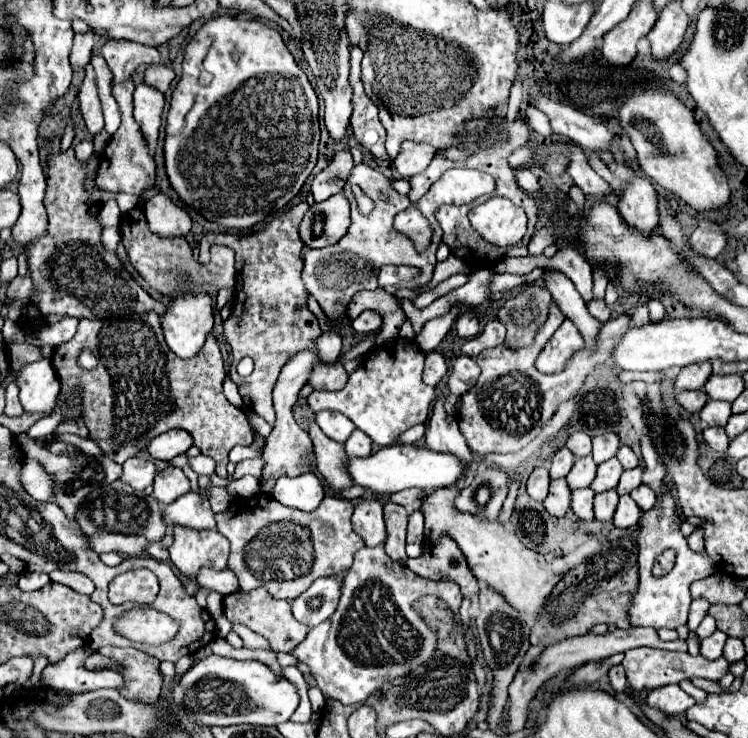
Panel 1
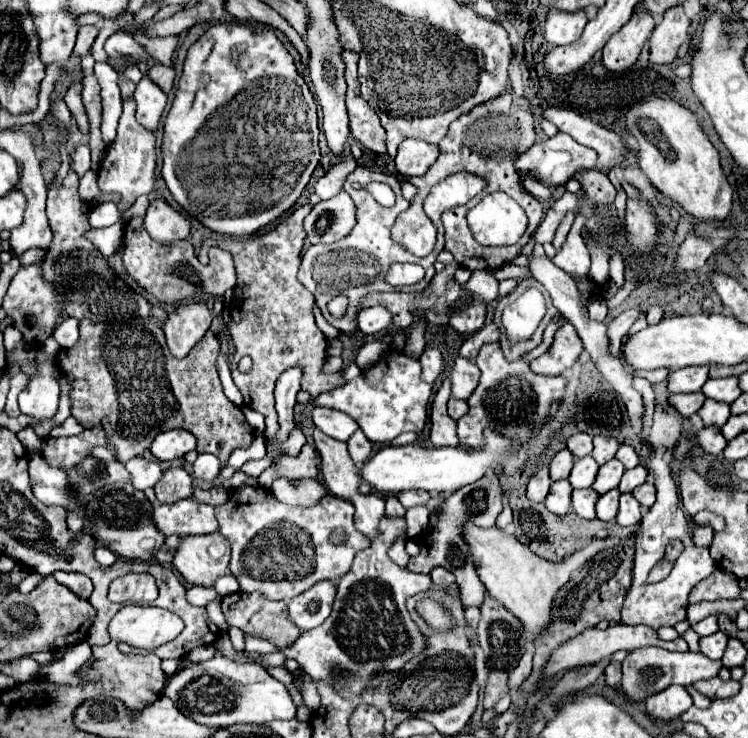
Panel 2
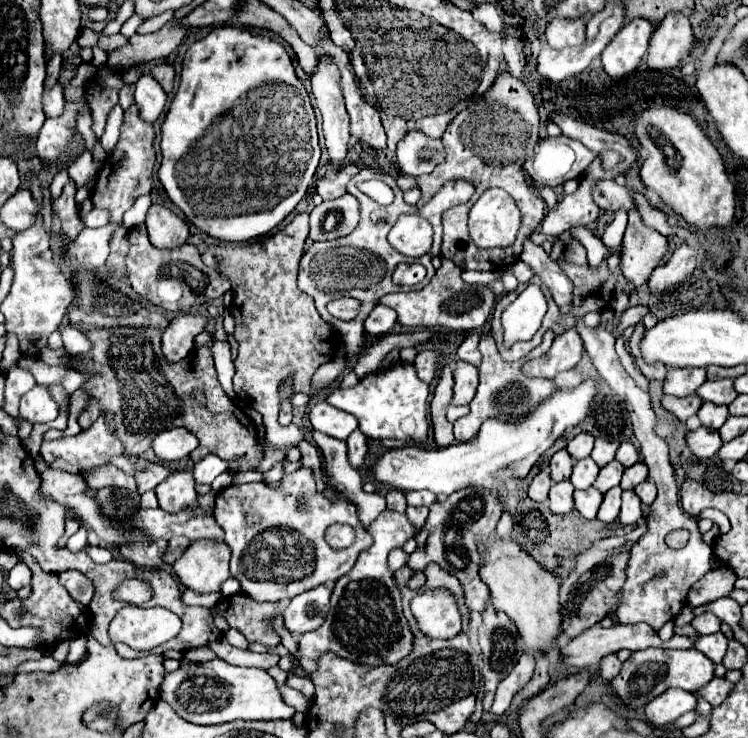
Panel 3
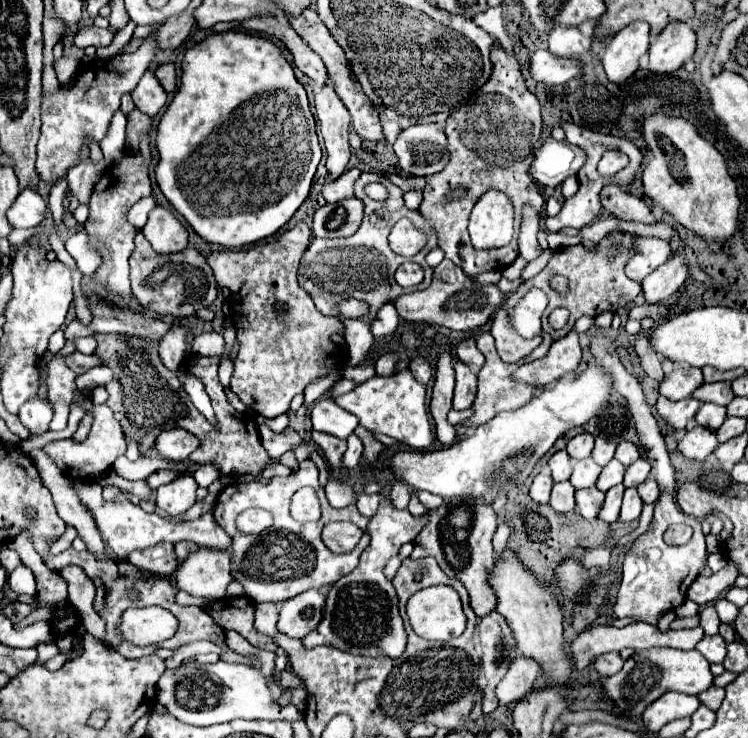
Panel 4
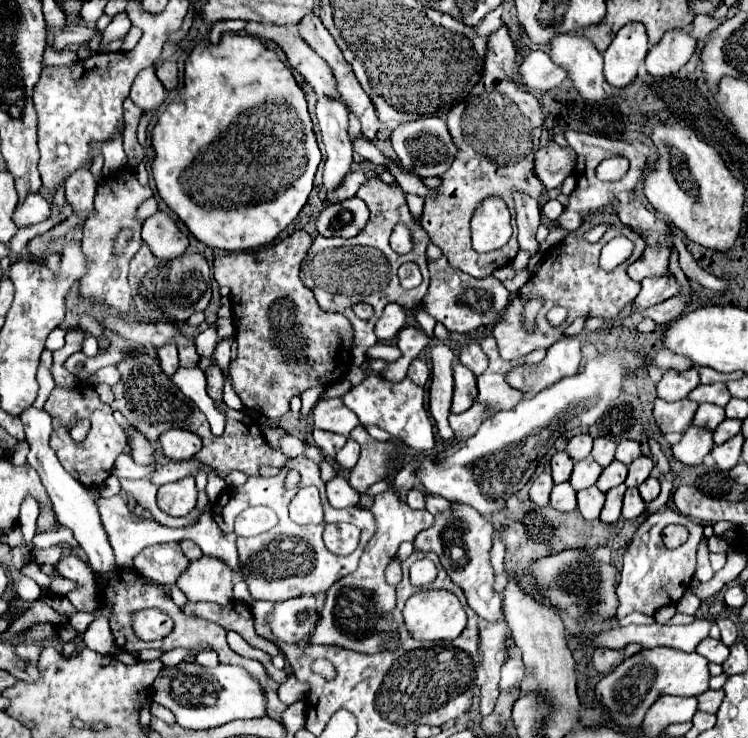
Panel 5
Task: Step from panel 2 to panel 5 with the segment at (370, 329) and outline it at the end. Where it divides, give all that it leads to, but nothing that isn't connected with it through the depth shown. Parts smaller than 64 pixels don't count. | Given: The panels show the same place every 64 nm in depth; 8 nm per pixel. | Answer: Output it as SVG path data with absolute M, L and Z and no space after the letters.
M388 304L382 318L376 322L376 336L380 342L390 342L406 324L406 310L400 304Z

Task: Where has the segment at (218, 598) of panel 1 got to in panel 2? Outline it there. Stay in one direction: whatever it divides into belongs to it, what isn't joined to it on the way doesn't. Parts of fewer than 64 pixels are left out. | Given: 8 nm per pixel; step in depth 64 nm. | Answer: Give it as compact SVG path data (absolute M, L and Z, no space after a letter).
M216 598L206 606L206 610L208 613L208 617L211 622L213 622L220 631L226 632L229 628L228 624L226 623L224 614L221 610L221 599Z

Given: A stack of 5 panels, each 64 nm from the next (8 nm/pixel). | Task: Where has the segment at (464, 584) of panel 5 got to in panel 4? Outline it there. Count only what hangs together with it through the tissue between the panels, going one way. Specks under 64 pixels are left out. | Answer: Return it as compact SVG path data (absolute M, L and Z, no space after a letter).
M448 498L444 506L430 512L430 522L422 528L422 532L414 540L414 552L410 558L426 558L432 556L438 560L440 568L450 576L464 584L470 596L470 606L476 616L488 616L488 612L496 610L496 594L488 584L490 572L494 568L494 552L492 552L492 536L496 532L496 514L492 506L482 500L470 498Z

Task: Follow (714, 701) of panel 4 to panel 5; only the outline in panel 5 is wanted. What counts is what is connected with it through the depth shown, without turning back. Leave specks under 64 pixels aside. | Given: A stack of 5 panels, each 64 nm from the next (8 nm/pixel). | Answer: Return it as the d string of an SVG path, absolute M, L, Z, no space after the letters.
M708 690L708 692L704 692L704 694L698 696L698 710L714 714L720 708L722 698L724 698L722 690Z

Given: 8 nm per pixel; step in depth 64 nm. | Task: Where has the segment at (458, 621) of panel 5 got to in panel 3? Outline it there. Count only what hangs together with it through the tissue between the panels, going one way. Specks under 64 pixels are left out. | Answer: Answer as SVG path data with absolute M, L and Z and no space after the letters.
M424 590L414 596L410 610L418 628L428 638L452 638L462 632L462 616L456 598L448 590Z

